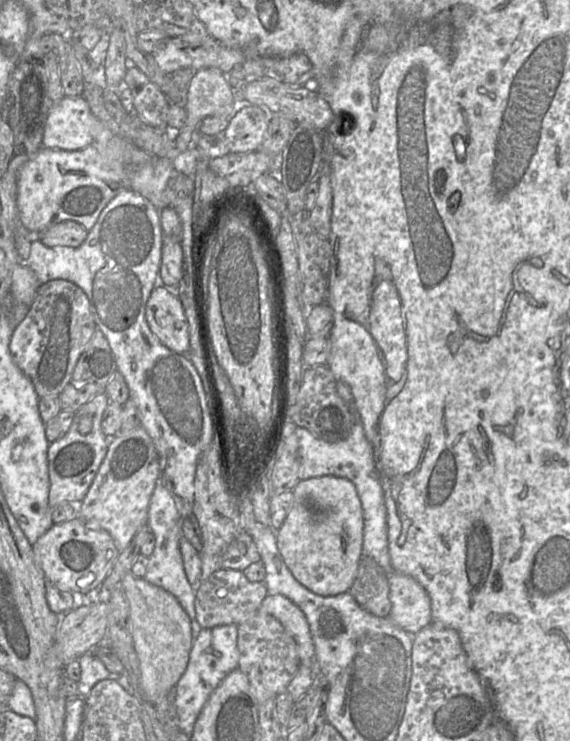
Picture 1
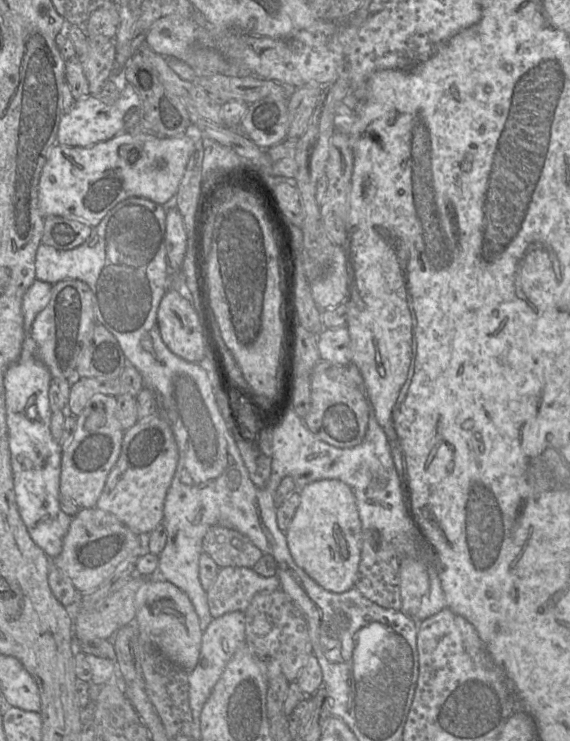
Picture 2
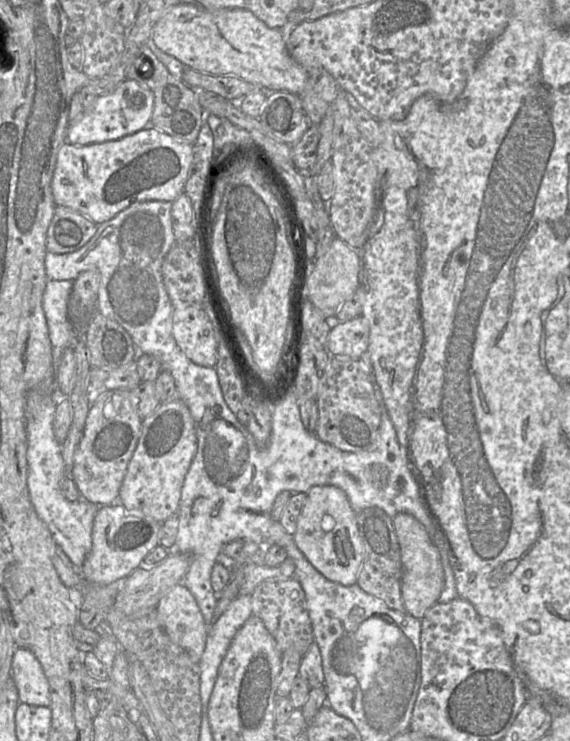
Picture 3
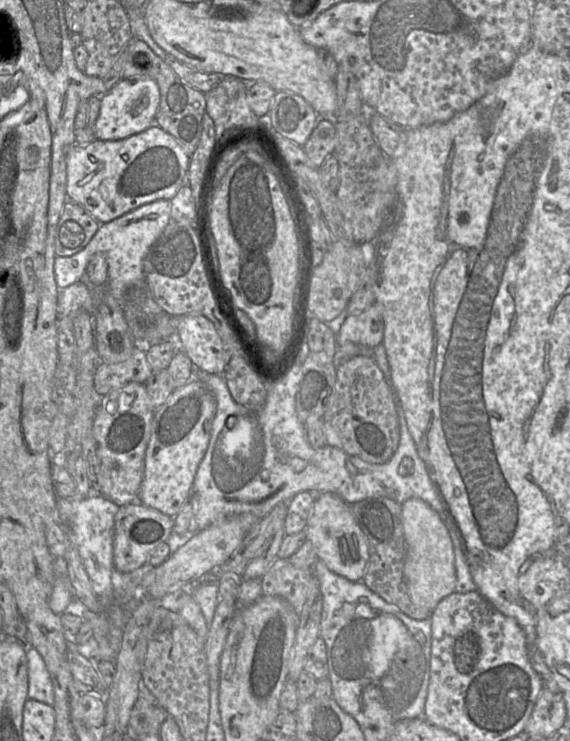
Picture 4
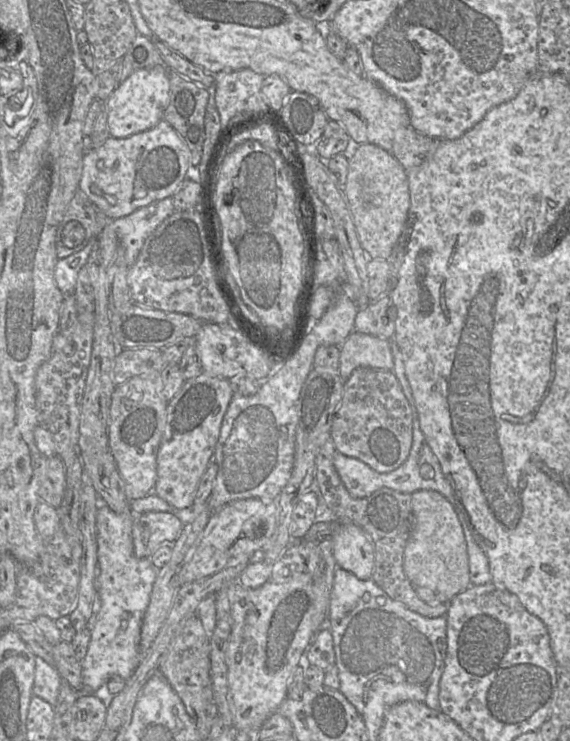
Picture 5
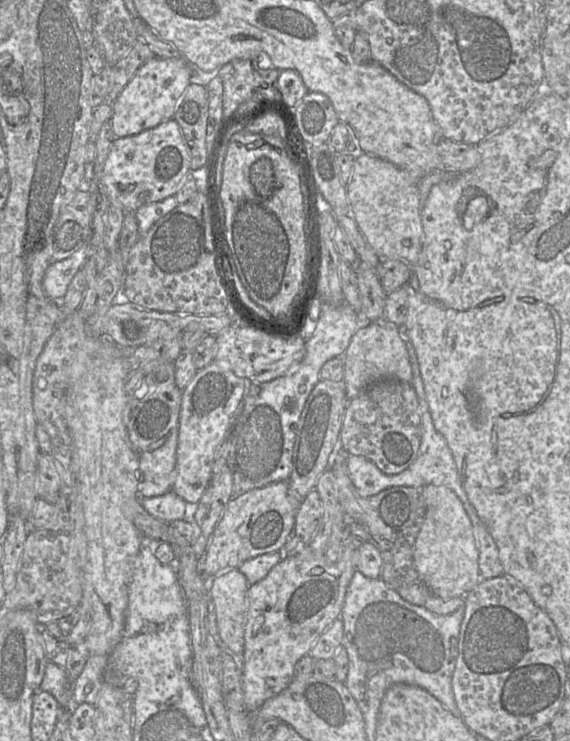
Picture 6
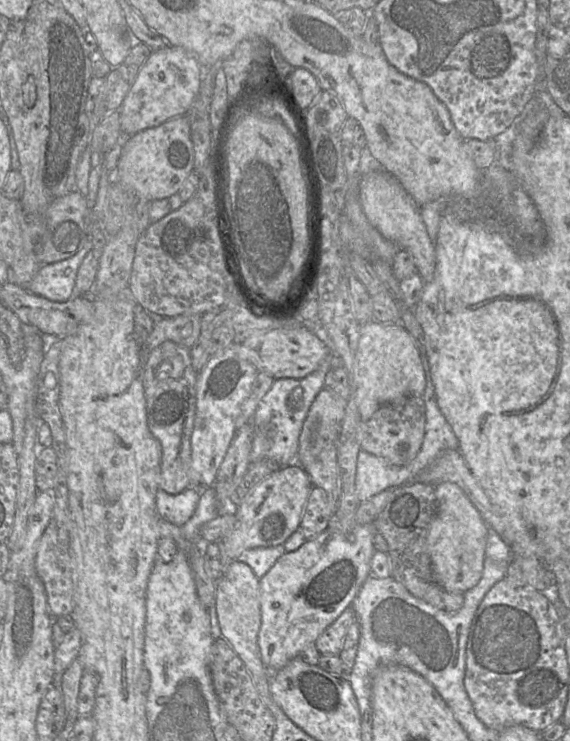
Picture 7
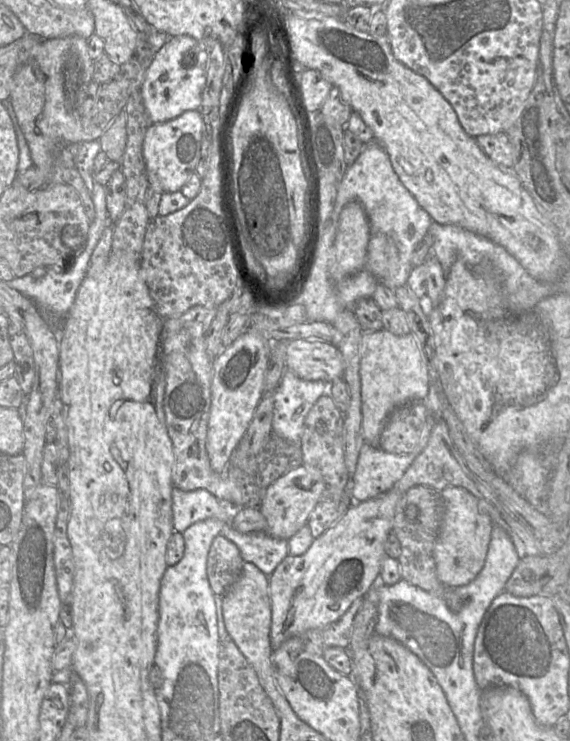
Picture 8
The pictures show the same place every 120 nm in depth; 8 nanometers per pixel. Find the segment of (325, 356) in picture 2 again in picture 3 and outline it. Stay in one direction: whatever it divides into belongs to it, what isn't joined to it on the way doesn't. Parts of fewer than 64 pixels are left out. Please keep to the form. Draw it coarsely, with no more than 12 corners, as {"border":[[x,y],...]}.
{"border":[[362,315],[333,327],[325,345],[332,356],[360,358],[370,325]]}

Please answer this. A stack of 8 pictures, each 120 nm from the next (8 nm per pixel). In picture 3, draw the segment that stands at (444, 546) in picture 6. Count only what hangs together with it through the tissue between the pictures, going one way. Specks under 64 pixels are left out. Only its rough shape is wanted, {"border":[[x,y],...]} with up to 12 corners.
{"border":[[396,514],[405,611],[422,619],[444,586],[440,555],[413,515]]}

